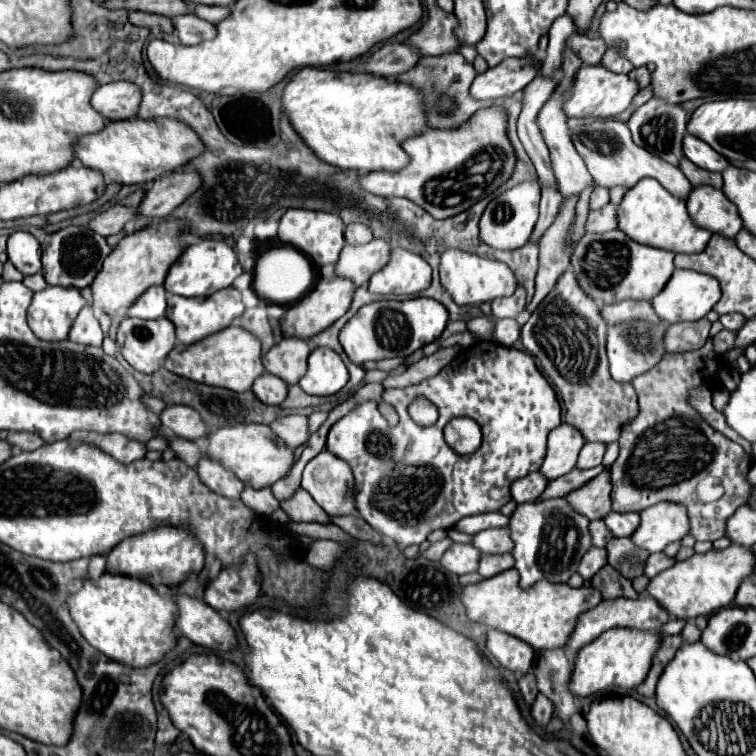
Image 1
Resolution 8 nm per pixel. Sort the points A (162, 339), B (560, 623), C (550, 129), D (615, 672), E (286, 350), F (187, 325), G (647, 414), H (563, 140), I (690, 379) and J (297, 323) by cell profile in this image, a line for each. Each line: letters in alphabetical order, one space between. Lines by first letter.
A
B
C H
D
E
F
G I
J

